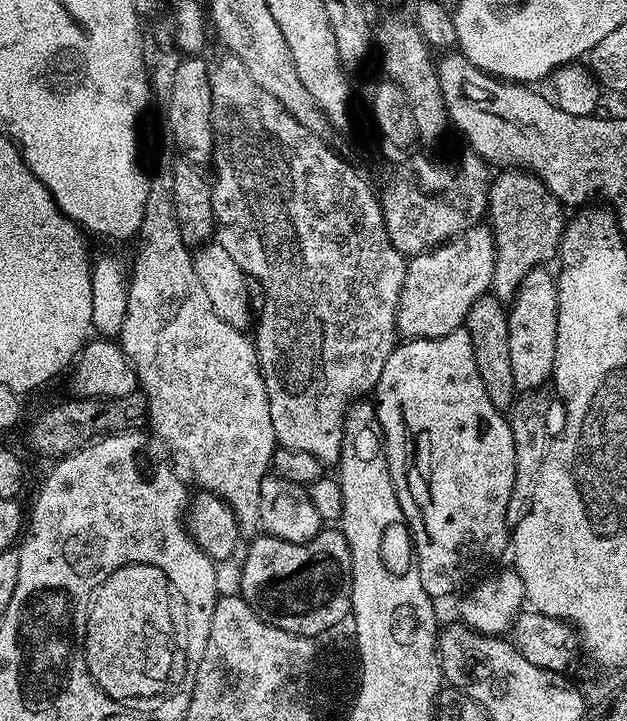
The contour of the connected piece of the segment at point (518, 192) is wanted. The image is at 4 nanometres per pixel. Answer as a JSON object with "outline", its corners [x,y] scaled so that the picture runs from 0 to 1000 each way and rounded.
{"outline":[[[797,236],[793,240],[778,257],[775,290],[791,348],[781,405],[793,416],[810,419],[823,409],[833,386],[839,386],[845,374],[872,368],[872,361],[888,359],[903,298],[893,279],[877,269],[866,250],[848,240],[834,236]]]}

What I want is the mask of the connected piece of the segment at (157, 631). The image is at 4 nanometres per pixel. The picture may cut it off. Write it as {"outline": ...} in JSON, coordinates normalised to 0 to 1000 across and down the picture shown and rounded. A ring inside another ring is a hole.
{"outline":[[[203,782],[182,791],[182,796],[175,796],[169,802],[169,807],[155,813],[153,822],[147,827],[147,838],[140,842],[140,861],[134,881],[134,911],[147,943],[177,971],[230,974],[223,971],[233,969],[234,965],[250,964],[249,967],[254,967],[263,958],[263,956],[260,957],[262,947],[266,946],[268,936],[274,932],[274,832],[278,834],[278,821],[271,814],[270,795],[252,782]]]}

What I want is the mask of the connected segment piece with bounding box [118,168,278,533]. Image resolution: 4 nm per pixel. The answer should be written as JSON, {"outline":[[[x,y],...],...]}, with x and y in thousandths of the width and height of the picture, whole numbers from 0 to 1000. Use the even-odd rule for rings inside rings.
{"outline":[[[246,233],[241,240],[220,327],[230,334],[217,350],[211,372],[207,366],[188,476],[217,516],[222,542],[236,555],[234,592],[242,592],[250,607],[281,626],[282,635],[313,664],[314,678],[352,688],[376,714],[384,734],[407,739],[415,725],[415,670],[429,659],[434,627],[443,620],[437,585],[431,585],[431,558],[407,476],[397,467],[394,472],[384,456],[354,447],[354,441],[341,436],[341,423],[316,380],[309,380],[308,354],[293,337],[278,297],[278,241],[268,244],[268,233]]]}

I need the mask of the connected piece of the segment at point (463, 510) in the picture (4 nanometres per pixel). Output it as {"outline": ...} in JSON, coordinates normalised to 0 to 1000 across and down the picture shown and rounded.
{"outline":[[[729,458],[684,472],[652,472],[633,476],[625,484],[622,497],[616,497],[616,508],[609,508],[609,519],[596,540],[600,573],[612,595],[612,613],[619,628],[619,645],[625,653],[628,680],[635,685],[635,696],[644,709],[644,723],[657,741],[657,759],[663,789],[673,802],[673,813],[679,813],[679,824],[691,829],[715,827],[719,821],[732,822],[742,814],[740,809],[758,796],[764,788],[777,785],[783,777],[809,767],[813,760],[813,728],[810,725],[810,698],[820,680],[820,635],[823,620],[818,603],[813,602],[805,573],[775,552],[775,540],[769,535],[769,524],[762,524],[762,508],[756,508],[756,485],[746,460]]]}

